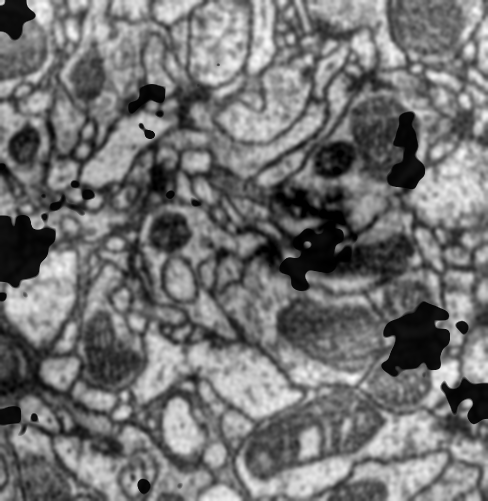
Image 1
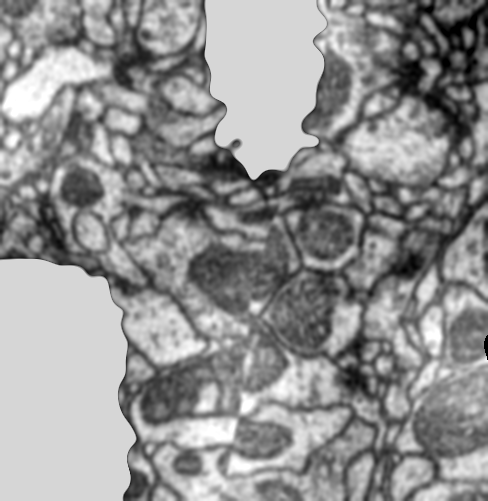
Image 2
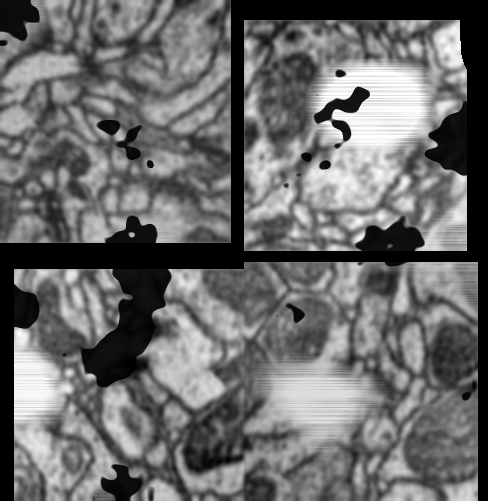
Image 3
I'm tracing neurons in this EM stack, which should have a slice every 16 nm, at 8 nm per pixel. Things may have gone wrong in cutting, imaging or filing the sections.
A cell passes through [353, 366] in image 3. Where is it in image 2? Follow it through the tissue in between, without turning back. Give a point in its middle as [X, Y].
[371, 351]

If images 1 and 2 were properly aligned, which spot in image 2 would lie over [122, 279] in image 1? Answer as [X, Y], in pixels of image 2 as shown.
[35, 227]

